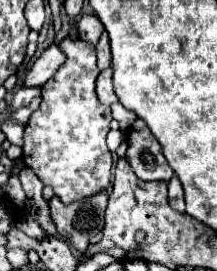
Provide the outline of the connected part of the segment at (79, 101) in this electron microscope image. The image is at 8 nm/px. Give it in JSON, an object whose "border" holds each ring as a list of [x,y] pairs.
{"border":[[[64,37],[58,43],[58,47],[66,55],[66,61],[56,71],[56,75],[50,81],[46,81],[46,85],[42,87],[42,103],[40,103],[38,111],[34,111],[30,121],[26,123],[22,161],[44,181],[44,185],[50,185],[54,189],[54,193],[58,197],[62,197],[62,203],[70,203],[70,201],[86,199],[86,197],[90,197],[90,193],[98,193],[98,189],[106,189],[110,183],[110,175],[112,175],[110,171],[112,171],[114,161],[112,161],[110,149],[106,147],[106,135],[110,131],[112,115],[110,115],[110,107],[102,105],[94,91],[96,77],[100,73],[96,69],[94,45],[76,41],[72,37]]]}

